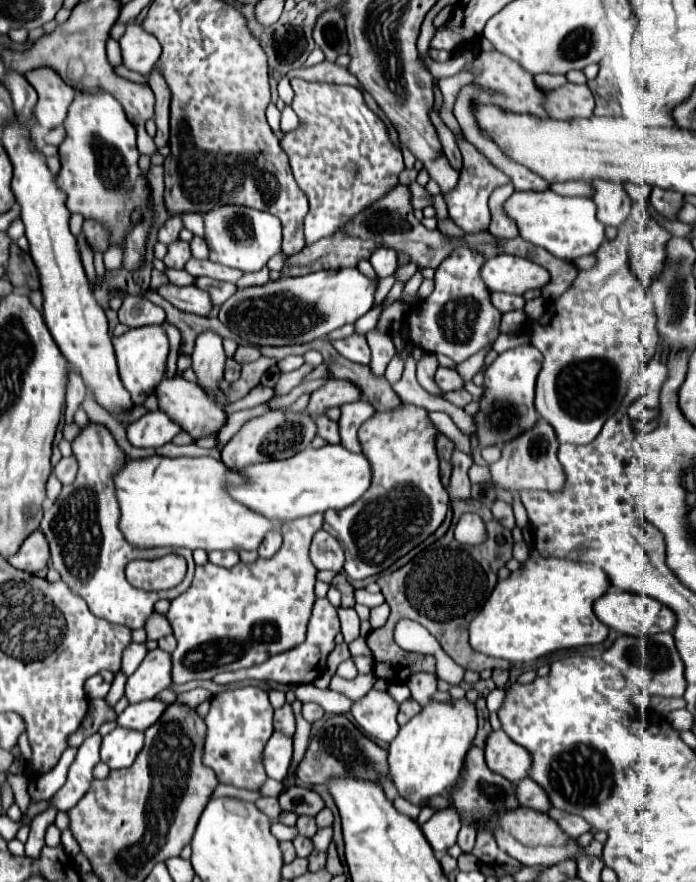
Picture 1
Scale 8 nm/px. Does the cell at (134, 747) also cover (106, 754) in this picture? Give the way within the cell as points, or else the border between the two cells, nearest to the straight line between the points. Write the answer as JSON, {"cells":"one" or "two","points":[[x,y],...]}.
{"cells":"one","points":[[120,742]]}

